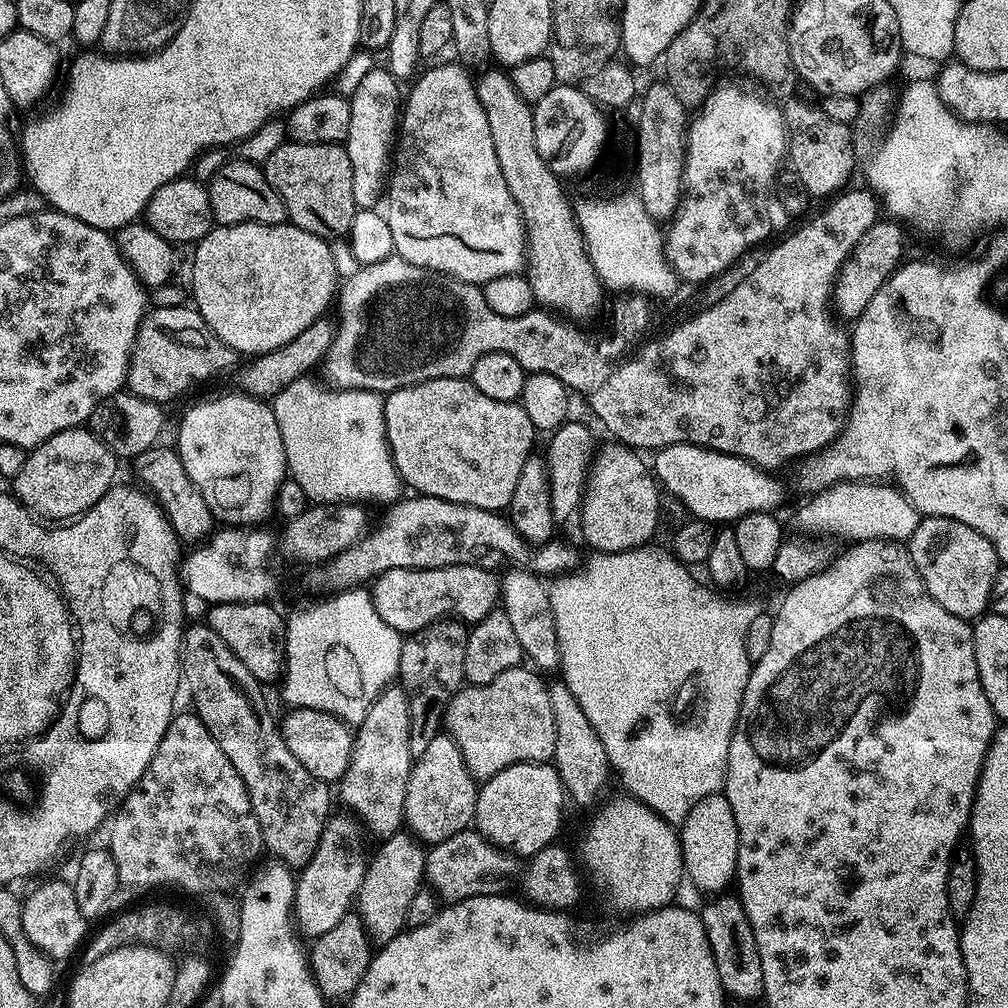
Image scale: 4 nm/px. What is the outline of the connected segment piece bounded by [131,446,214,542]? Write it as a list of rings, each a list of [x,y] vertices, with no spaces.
[[[157,446],[135,456],[131,461],[132,468],[136,471],[135,483],[160,505],[164,516],[181,541],[199,541],[213,527],[214,517],[206,506],[206,498],[198,494],[198,486],[190,482],[190,474],[186,474],[182,458],[176,453],[175,447],[164,447]]]

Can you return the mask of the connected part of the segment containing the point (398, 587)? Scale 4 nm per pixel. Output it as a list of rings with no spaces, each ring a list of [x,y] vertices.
[[[442,566],[430,570],[399,568],[386,570],[371,585],[372,605],[380,620],[398,634],[421,632],[445,618],[455,618],[471,626],[486,618],[497,607],[502,584],[495,571],[478,566]]]

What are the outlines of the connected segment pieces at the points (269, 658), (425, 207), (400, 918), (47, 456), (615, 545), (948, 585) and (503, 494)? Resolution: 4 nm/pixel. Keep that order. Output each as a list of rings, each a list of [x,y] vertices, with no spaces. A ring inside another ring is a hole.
[[[255,600],[254,602],[222,602],[213,604],[207,609],[208,627],[234,650],[238,662],[254,674],[254,678],[261,682],[267,682],[281,675],[284,669],[284,630],[285,617],[280,617],[276,608],[271,608],[271,603]]]
[[[436,62],[425,67],[415,77],[414,83],[411,85],[413,88],[409,90],[408,94],[406,92],[406,99],[402,104],[402,115],[399,117],[394,163],[391,165],[387,183],[386,205],[388,204],[388,210],[386,209],[386,217],[393,235],[395,255],[401,256],[406,263],[429,268],[432,272],[442,272],[445,276],[465,280],[468,284],[483,286],[489,284],[494,278],[502,278],[506,274],[520,274],[525,271],[526,261],[529,259],[528,234],[524,215],[520,212],[518,202],[514,200],[510,186],[506,186],[506,178],[502,178],[502,166],[498,166],[498,153],[494,151],[494,137],[490,134],[490,125],[486,123],[486,110],[482,110],[482,102],[478,102],[473,73],[468,73],[471,71],[460,62],[455,62],[456,64],[440,63],[444,62]]]
[[[401,830],[387,837],[380,849],[368,861],[366,878],[360,887],[358,914],[364,920],[369,935],[377,945],[389,944],[405,931],[410,901],[426,880],[424,867],[428,861],[425,845],[411,831]]]
[[[91,427],[67,428],[28,452],[22,470],[11,481],[11,491],[29,513],[45,516],[40,517],[45,521],[52,520],[48,522],[68,522],[89,512],[113,487],[116,464],[118,457],[96,437]]]
[[[612,446],[599,453],[594,462],[588,483],[584,490],[582,507],[578,513],[578,521],[584,527],[584,540],[597,553],[625,552],[631,548],[643,548],[653,539],[656,527],[660,524],[660,496],[662,488],[653,469],[644,465],[643,455],[637,454],[627,446]]]
[[[926,516],[921,519],[906,547],[926,590],[938,602],[946,606],[950,614],[972,622],[989,611],[990,590],[994,586],[994,574],[998,574],[1001,562],[991,542],[978,530],[945,516]]]
[[[455,376],[427,380],[414,386],[395,388],[384,396],[384,426],[392,461],[401,481],[421,496],[442,498],[446,502],[500,512],[514,498],[514,485],[526,458],[533,455],[532,443],[538,439],[536,427],[519,402],[498,402],[482,394],[471,379]]]

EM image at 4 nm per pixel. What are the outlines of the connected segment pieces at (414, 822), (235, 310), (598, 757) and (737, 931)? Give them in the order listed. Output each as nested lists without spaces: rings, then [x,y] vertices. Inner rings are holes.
[[[447,734],[436,736],[434,742],[426,746],[425,753],[415,757],[412,765],[404,807],[407,827],[429,845],[465,831],[476,819],[477,791],[477,781],[468,771],[462,750],[454,738]]]
[[[285,222],[282,224],[226,224],[223,226],[214,226],[210,229],[202,239],[195,245],[196,253],[192,256],[192,296],[194,307],[197,312],[202,314],[202,318],[206,322],[206,326],[210,326],[210,330],[214,330],[214,334],[218,334],[218,338],[222,342],[226,342],[226,346],[230,346],[237,352],[257,358],[263,352],[273,352],[282,346],[286,346],[286,342],[290,342],[294,338],[298,338],[298,334],[302,334],[302,330],[306,330],[306,326],[310,326],[310,322],[321,319],[325,315],[324,312],[328,308],[328,303],[333,303],[334,297],[338,292],[338,277],[334,268],[334,259],[331,258],[331,246],[329,241],[323,236],[315,236],[306,230],[302,230],[296,224]]]
[[[563,682],[549,683],[548,693],[550,710],[554,710],[554,754],[551,763],[562,778],[567,799],[588,808],[607,790],[608,776],[610,780],[613,775],[606,758],[606,749],[602,747],[594,726],[590,726],[590,718],[586,718],[582,706],[578,706],[578,698],[570,694]]]
[[[716,894],[704,904],[704,909],[699,909],[698,915],[702,926],[706,930],[706,938],[710,942],[710,950],[714,954],[714,966],[718,966],[718,978],[725,993],[729,997],[742,1000],[760,1000],[764,994],[762,982],[762,958],[758,958],[758,942],[754,942],[754,930],[750,926],[750,918],[746,918],[746,910],[742,906],[739,895]]]

